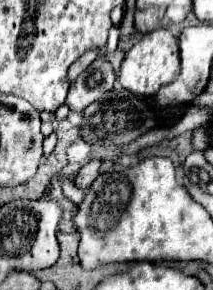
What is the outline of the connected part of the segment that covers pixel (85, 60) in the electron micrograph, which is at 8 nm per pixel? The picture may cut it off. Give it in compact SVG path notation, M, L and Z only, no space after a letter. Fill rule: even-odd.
M88 51L88 53L84 53L76 63L72 63L70 69L68 69L68 81L74 83L74 79L96 59L96 55L98 55L98 51Z

